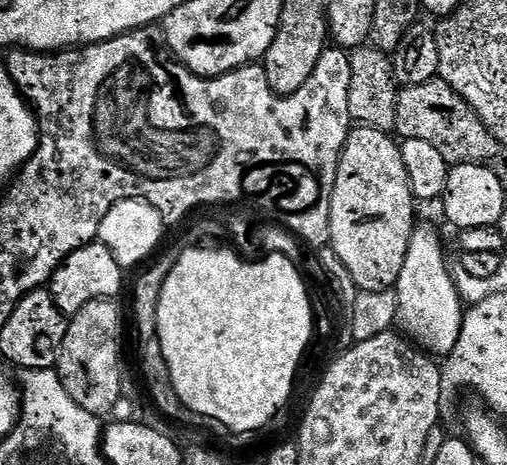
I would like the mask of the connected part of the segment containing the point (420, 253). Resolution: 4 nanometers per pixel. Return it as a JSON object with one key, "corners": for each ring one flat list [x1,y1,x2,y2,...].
{"corners":[[421,226,414,228,407,260,403,263,395,292,399,299,396,326,400,332,409,336,430,356,448,356,458,343,465,305,451,277,441,243,433,230]]}

